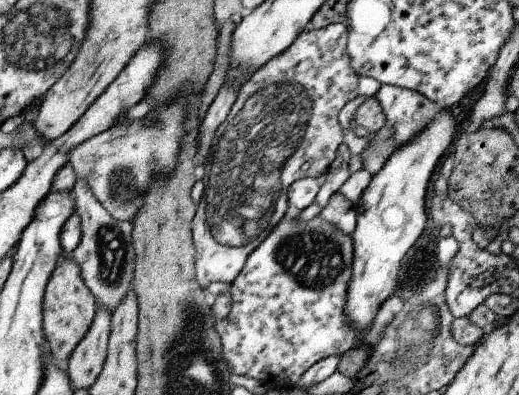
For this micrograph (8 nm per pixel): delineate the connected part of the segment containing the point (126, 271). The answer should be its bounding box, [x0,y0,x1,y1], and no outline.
[72,177,135,312]

